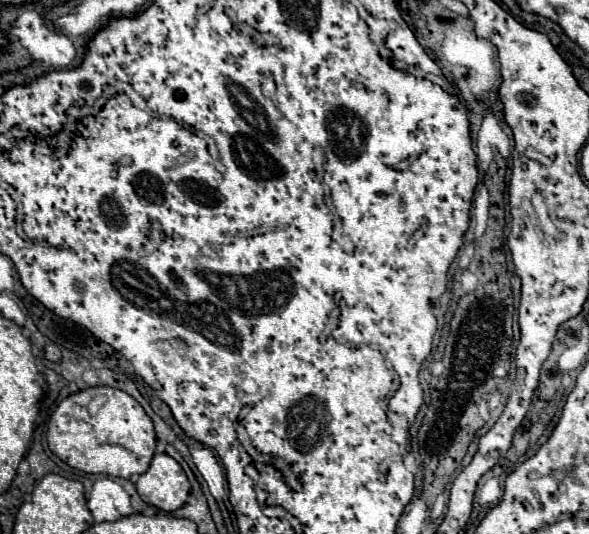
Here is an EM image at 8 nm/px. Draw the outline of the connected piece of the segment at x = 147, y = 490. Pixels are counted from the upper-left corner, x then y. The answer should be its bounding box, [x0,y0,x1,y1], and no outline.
[136,454,190,512]

